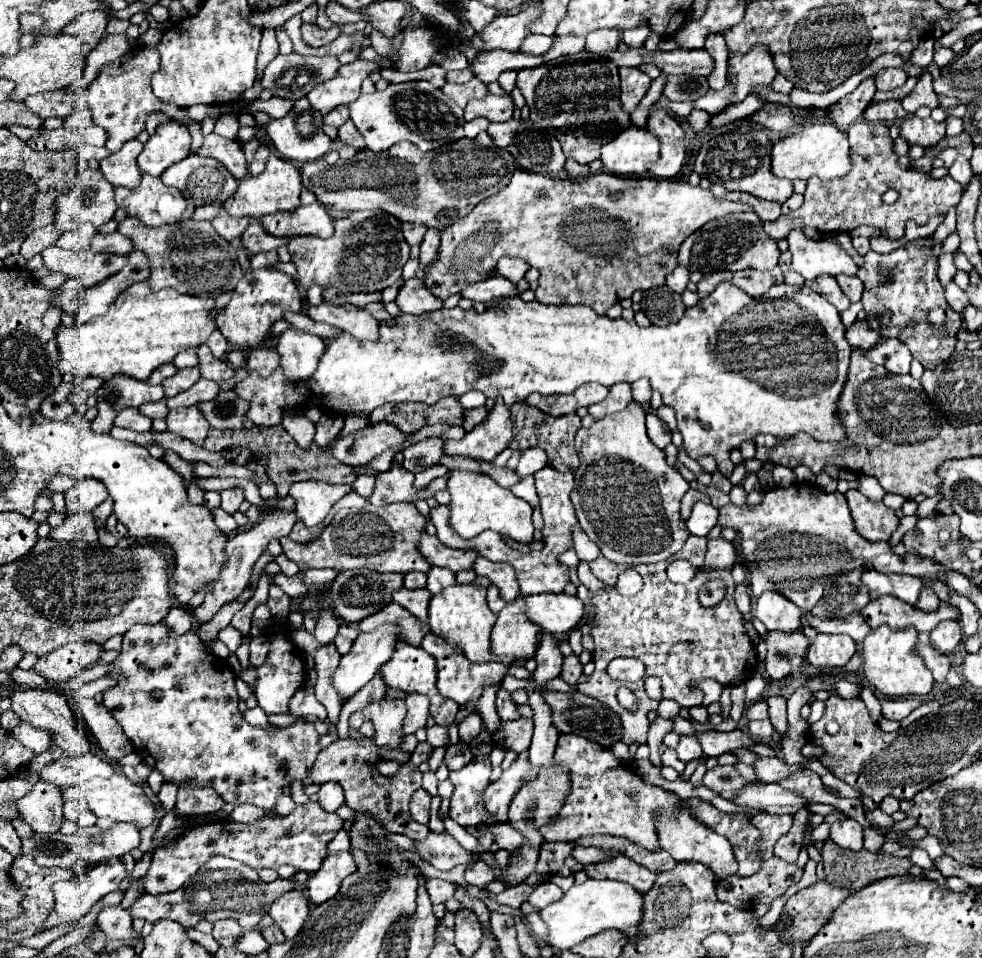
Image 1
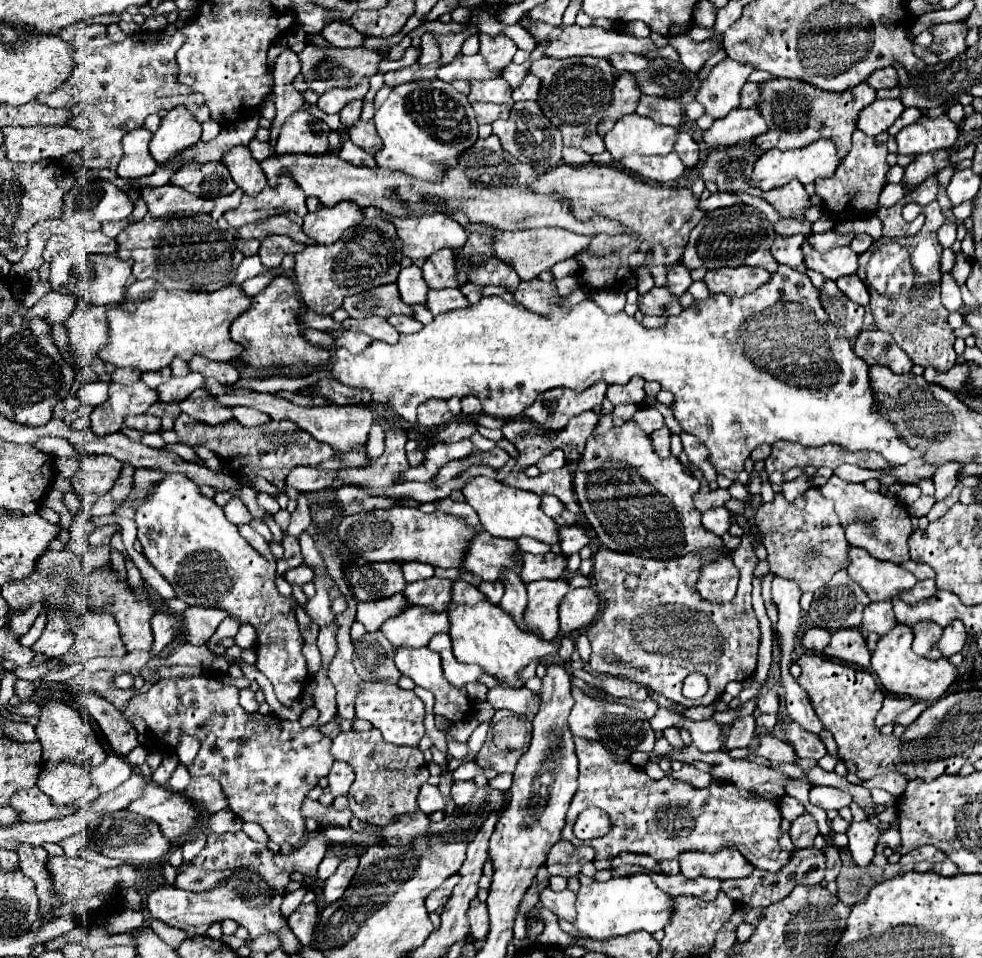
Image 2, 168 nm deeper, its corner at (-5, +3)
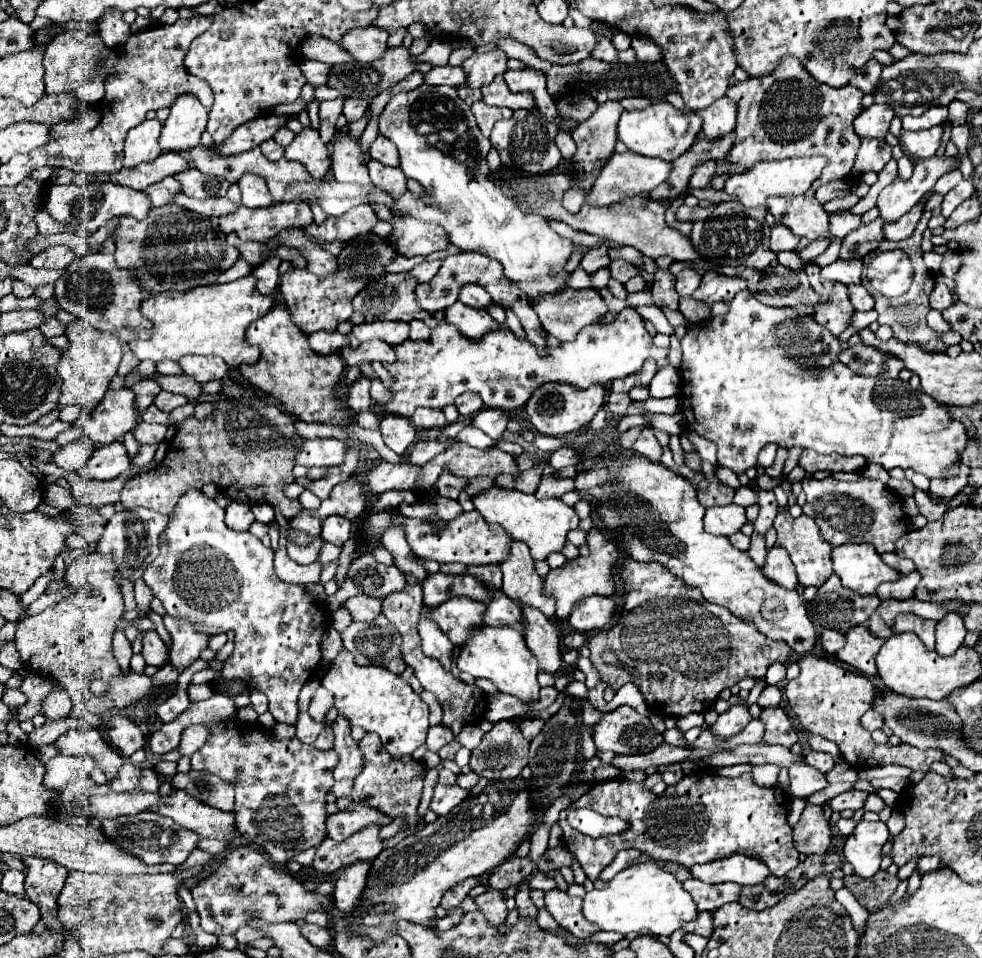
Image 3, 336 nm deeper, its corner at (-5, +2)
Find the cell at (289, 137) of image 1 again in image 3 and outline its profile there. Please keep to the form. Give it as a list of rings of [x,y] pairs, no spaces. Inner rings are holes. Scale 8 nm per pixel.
[[[303,127],[303,131],[295,135],[293,143],[285,147],[285,159],[303,163],[311,177],[325,177],[331,167],[331,151],[311,127]]]

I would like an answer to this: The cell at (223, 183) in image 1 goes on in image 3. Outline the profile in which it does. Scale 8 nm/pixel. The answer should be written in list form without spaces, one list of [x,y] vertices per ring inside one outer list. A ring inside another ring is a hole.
[[[189,169],[187,173],[177,173],[175,179],[181,183],[183,193],[195,199],[205,197],[223,197],[231,183],[227,183],[223,177],[201,173],[199,169]]]

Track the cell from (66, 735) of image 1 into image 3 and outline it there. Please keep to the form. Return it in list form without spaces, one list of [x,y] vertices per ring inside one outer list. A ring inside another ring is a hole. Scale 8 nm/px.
[[[93,727],[69,729],[57,741],[53,741],[53,745],[61,755],[89,755],[107,775],[107,779],[111,779],[117,773],[117,767],[123,763],[123,757],[113,747],[109,747]]]

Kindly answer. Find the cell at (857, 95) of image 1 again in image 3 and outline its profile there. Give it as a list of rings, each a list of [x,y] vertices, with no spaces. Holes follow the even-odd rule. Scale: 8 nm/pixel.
[[[785,57],[775,73],[765,77],[749,77],[743,83],[735,83],[725,93],[737,103],[737,127],[735,145],[729,153],[729,161],[751,169],[757,161],[825,155],[827,167],[821,177],[811,185],[807,197],[813,197],[819,185],[843,179],[851,173],[861,139],[853,129],[853,119],[863,111],[863,91],[853,85],[841,89],[815,81],[795,57]]]

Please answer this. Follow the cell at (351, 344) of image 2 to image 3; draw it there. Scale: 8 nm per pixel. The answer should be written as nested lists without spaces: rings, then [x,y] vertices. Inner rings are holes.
[[[373,339],[373,341],[365,341],[361,343],[361,347],[355,347],[355,349],[343,349],[341,351],[341,357],[345,359],[345,363],[351,367],[351,365],[357,365],[361,361],[381,361],[381,363],[387,363],[387,361],[395,361],[395,353],[391,349],[391,345],[385,345],[383,341],[379,339]]]

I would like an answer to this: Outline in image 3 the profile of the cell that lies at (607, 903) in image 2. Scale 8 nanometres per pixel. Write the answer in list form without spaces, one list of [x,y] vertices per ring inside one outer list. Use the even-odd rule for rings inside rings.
[[[647,861],[617,873],[609,881],[607,889],[587,891],[583,899],[583,915],[587,921],[597,925],[599,931],[617,931],[629,935],[639,933],[641,929],[649,929],[655,935],[669,937],[681,927],[683,921],[695,919],[697,907],[691,895],[671,873],[657,867],[655,861]]]

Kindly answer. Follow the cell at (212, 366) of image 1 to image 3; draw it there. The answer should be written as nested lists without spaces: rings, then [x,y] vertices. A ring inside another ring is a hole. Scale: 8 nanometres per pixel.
[[[183,357],[179,365],[185,375],[195,377],[199,383],[223,379],[229,371],[219,357]]]

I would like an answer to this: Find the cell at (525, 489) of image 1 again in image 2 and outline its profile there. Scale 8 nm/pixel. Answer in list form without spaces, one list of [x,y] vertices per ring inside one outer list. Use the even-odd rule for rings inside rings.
[[[541,496],[541,498],[543,498],[543,506],[541,506],[543,512],[557,520],[561,516],[561,512],[565,510],[565,504],[557,496]]]

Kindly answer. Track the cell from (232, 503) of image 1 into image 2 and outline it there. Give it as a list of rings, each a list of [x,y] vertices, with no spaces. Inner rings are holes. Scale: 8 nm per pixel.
[[[233,498],[227,506],[225,506],[225,516],[227,516],[227,520],[229,522],[233,522],[233,524],[249,524],[253,518],[251,518],[251,514],[249,514],[249,510],[247,510],[247,506],[239,500],[239,498]]]

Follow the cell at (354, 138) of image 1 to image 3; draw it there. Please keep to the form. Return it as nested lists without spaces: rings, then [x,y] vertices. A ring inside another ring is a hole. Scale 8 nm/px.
[[[381,133],[369,145],[369,155],[371,155],[371,159],[381,161],[383,165],[389,165],[389,167],[397,167],[397,163],[399,163],[399,155],[395,153],[395,145],[387,137],[383,137]]]

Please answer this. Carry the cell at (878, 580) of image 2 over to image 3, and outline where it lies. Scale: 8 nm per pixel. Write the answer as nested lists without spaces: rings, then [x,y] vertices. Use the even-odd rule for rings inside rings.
[[[839,545],[833,549],[831,559],[833,571],[839,575],[843,587],[853,589],[855,593],[875,595],[881,583],[901,579],[899,571],[881,561],[873,545]]]

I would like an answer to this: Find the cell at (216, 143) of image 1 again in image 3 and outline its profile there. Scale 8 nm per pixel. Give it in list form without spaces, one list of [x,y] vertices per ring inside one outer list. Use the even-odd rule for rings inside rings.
[[[245,173],[237,185],[243,195],[243,205],[247,205],[247,207],[257,209],[257,207],[267,207],[267,205],[275,203],[275,201],[271,201],[271,195],[269,195],[269,189],[267,189],[263,177]]]

